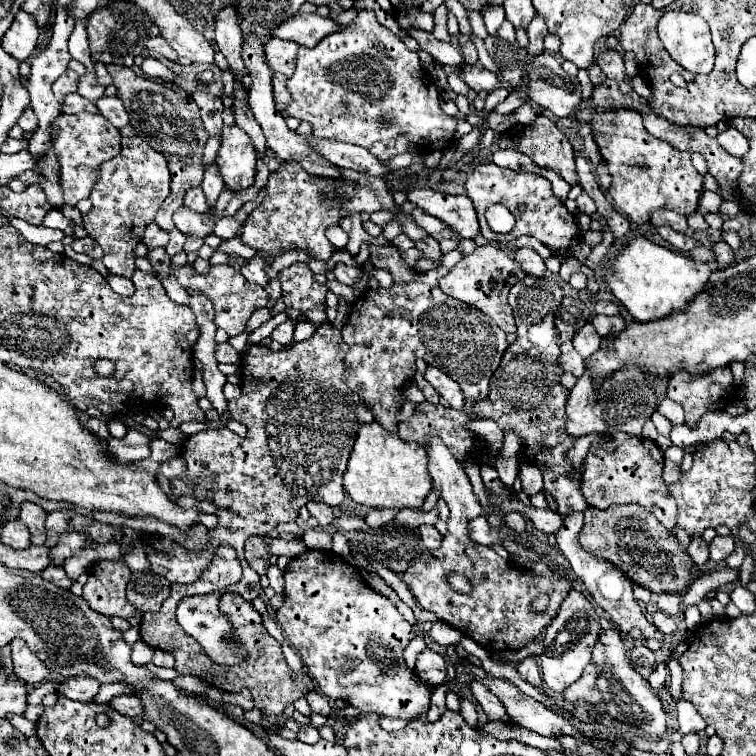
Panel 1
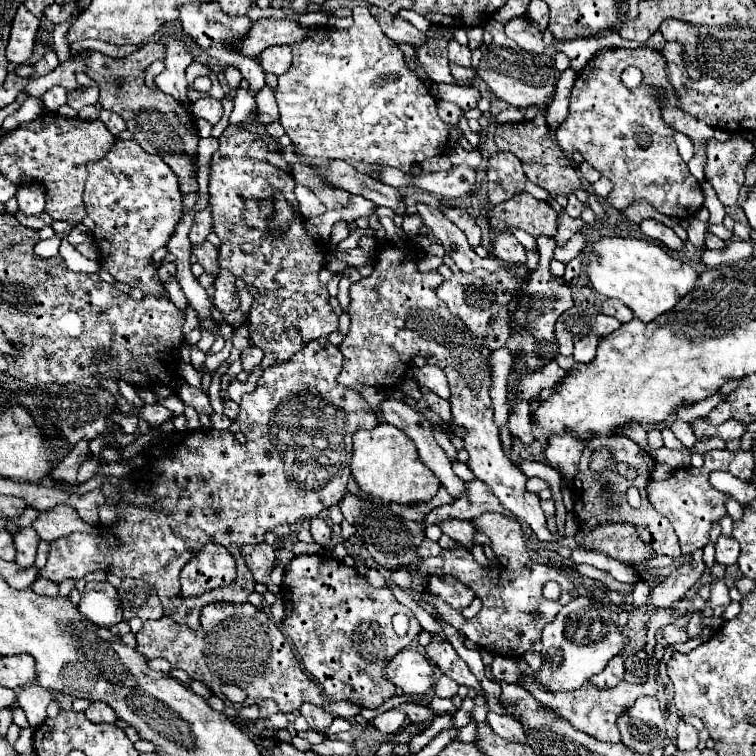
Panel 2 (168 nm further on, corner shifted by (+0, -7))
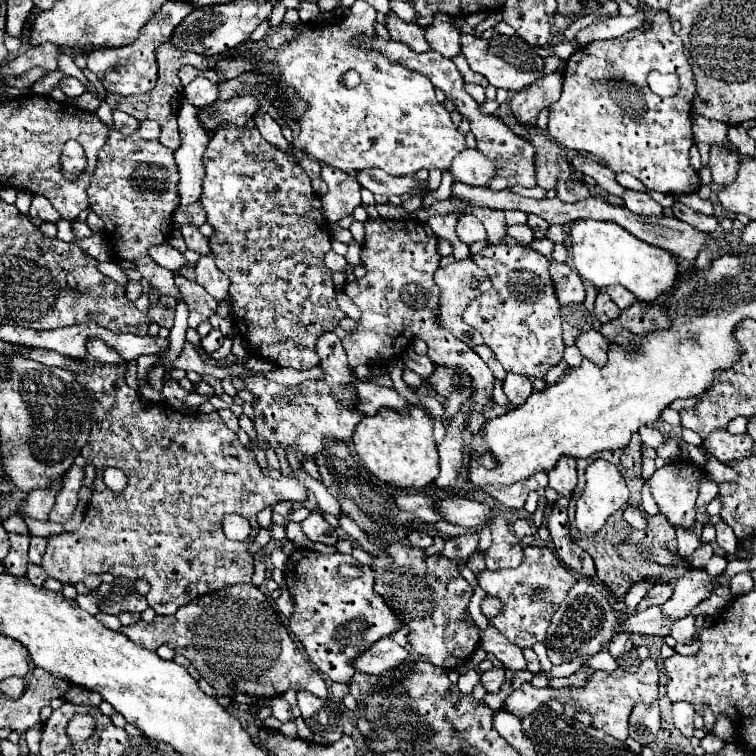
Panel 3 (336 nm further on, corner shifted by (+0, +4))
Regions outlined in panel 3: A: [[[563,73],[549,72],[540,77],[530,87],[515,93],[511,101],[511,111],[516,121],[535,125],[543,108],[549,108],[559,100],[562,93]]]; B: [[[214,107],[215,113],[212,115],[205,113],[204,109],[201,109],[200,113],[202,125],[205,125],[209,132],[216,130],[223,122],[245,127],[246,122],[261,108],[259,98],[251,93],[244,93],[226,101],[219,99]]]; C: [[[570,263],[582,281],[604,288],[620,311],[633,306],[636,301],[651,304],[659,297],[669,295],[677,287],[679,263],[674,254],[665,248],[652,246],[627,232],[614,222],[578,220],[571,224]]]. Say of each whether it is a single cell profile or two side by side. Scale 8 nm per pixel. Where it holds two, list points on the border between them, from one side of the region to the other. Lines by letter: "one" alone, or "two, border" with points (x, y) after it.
A: one
B: one
C: two, border (606, 287), (610, 284), (621, 284), (637, 300)

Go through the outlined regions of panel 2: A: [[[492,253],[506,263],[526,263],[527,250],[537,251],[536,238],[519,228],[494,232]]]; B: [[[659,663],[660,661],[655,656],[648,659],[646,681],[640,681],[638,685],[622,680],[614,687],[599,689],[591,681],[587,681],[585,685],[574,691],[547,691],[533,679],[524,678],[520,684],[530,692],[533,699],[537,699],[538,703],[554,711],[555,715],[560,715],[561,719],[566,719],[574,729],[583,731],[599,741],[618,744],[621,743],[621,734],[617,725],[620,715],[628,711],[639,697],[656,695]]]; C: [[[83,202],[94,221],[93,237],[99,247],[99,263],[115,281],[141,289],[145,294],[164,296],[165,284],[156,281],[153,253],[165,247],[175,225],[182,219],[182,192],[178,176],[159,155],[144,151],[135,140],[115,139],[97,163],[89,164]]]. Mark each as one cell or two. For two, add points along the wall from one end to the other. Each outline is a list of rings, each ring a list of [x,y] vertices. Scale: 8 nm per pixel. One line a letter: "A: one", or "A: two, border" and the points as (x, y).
A: two, border (509, 230), (517, 240), (527, 249)
B: one
C: one

